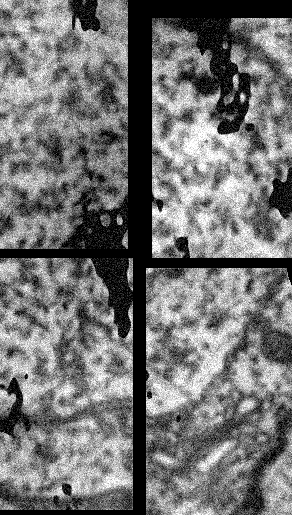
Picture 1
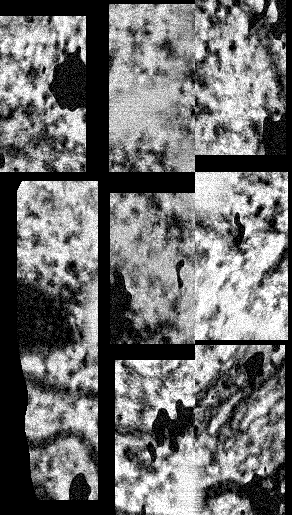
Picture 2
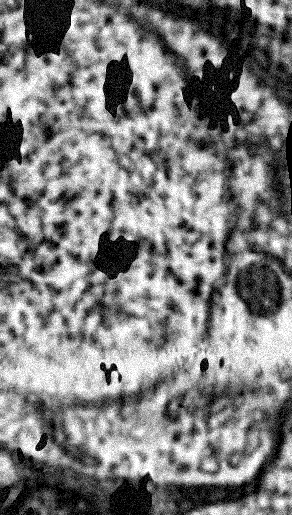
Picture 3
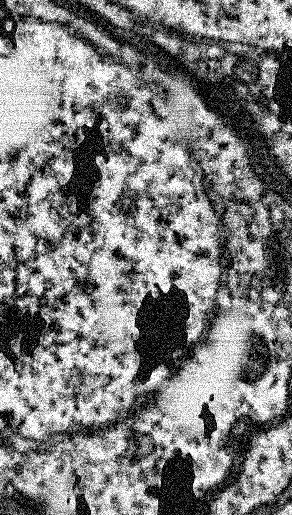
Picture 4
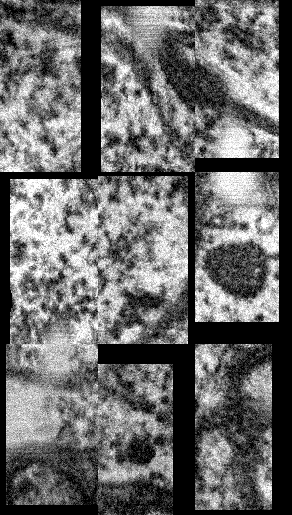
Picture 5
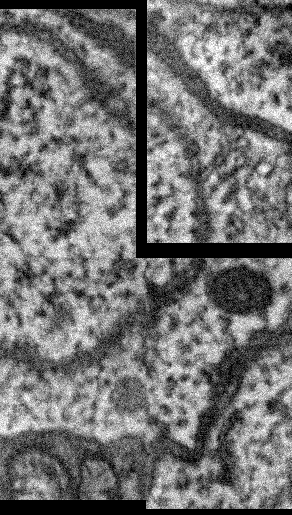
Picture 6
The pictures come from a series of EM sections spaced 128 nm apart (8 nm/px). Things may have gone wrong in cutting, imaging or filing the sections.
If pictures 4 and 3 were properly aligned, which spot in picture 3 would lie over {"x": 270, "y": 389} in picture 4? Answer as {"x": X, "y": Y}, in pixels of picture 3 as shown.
{"x": 280, "y": 313}

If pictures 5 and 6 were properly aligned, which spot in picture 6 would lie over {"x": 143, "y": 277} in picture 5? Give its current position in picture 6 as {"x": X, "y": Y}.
{"x": 158, "y": 279}

